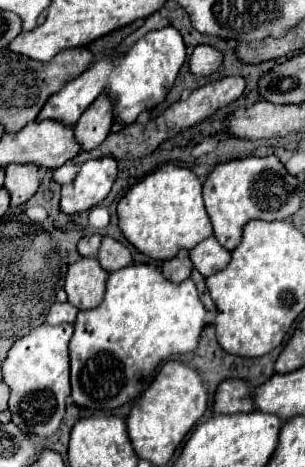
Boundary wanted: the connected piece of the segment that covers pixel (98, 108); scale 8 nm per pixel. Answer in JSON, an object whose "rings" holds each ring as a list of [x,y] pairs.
{"rings":[[[101,93],[93,105],[81,115],[75,125],[75,137],[81,149],[93,149],[103,143],[113,125],[113,103],[107,93]]]}

